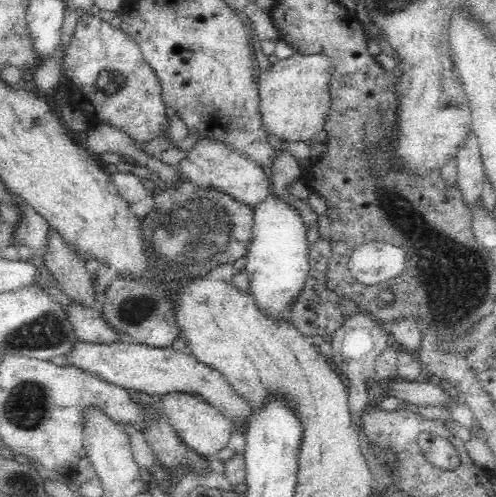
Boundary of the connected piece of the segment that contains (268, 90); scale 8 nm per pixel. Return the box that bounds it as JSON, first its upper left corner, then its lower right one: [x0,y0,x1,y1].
[257,53,335,144]

